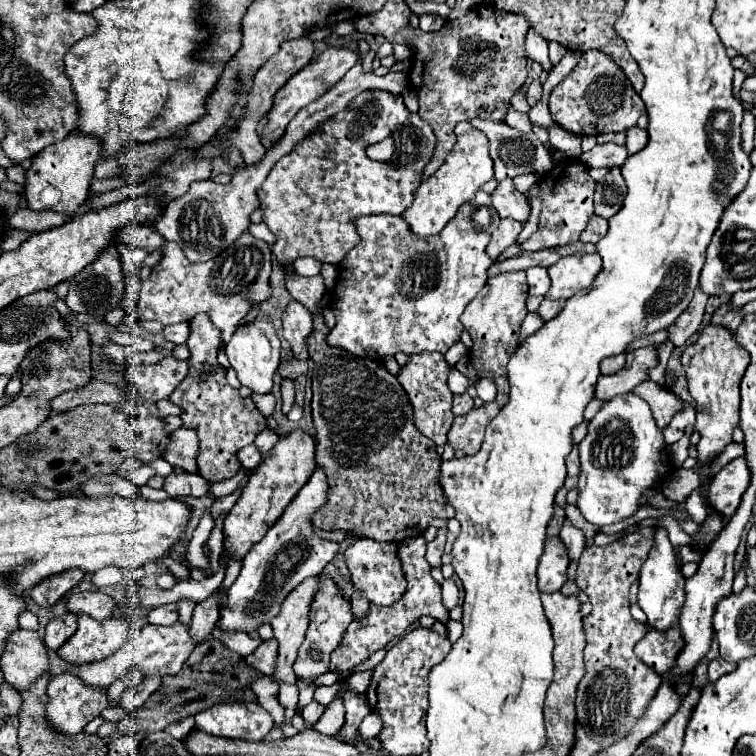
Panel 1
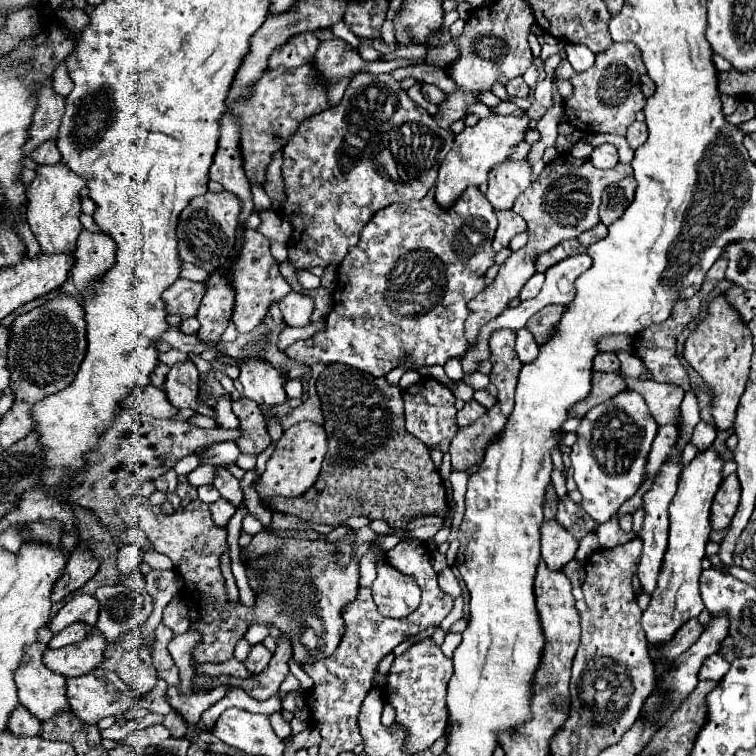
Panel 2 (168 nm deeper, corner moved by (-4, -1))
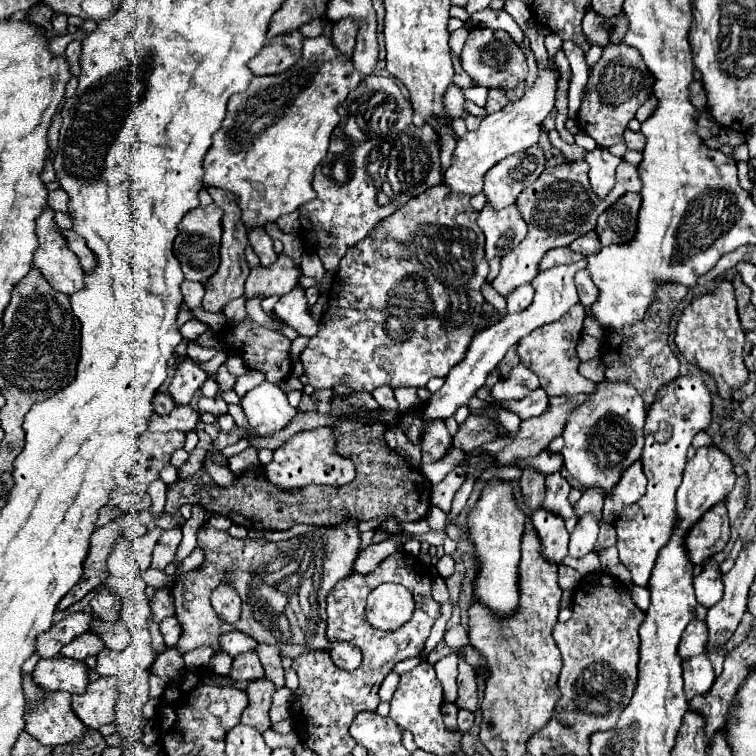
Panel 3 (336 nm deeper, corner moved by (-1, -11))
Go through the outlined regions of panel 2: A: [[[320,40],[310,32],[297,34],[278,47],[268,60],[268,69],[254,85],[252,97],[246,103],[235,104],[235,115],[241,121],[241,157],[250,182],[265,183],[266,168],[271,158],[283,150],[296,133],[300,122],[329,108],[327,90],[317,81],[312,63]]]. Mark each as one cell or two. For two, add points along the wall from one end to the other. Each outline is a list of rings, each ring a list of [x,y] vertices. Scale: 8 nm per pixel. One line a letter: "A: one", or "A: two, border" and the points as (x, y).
A: two, border (311, 63), (304, 63), (293, 68), (279, 66), (268, 69)

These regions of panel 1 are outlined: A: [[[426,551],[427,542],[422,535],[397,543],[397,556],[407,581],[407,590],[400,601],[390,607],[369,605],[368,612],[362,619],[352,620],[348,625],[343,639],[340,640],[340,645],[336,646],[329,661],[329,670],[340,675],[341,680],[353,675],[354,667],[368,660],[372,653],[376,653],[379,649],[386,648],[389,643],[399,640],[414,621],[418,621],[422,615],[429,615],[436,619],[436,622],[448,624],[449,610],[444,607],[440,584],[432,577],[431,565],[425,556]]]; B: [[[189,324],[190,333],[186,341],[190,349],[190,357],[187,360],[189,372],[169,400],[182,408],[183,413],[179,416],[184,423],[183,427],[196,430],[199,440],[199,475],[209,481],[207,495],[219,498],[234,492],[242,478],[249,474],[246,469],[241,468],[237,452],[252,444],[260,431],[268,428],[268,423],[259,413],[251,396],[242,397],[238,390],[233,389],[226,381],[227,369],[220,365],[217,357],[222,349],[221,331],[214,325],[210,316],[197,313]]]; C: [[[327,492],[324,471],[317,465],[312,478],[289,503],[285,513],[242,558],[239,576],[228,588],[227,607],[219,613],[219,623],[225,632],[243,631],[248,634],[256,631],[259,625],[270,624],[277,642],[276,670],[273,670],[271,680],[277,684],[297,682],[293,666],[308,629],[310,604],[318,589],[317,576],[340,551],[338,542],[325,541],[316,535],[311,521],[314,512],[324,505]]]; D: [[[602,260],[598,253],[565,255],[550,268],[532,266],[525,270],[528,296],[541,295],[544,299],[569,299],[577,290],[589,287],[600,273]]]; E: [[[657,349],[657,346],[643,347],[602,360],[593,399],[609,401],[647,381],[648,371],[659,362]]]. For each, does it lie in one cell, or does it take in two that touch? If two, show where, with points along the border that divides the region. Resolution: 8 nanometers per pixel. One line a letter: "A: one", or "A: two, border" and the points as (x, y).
A: one
B: two, border (241, 468), (234, 476), (221, 481), (209, 482)
C: two, border (316, 577), (309, 576), (302, 580), (283, 599), (279, 610), (269, 623)
D: two, border (547, 268), (550, 284), (542, 295)
E: two, border (626, 354), (624, 363), (617, 370), (611, 374), (601, 374)

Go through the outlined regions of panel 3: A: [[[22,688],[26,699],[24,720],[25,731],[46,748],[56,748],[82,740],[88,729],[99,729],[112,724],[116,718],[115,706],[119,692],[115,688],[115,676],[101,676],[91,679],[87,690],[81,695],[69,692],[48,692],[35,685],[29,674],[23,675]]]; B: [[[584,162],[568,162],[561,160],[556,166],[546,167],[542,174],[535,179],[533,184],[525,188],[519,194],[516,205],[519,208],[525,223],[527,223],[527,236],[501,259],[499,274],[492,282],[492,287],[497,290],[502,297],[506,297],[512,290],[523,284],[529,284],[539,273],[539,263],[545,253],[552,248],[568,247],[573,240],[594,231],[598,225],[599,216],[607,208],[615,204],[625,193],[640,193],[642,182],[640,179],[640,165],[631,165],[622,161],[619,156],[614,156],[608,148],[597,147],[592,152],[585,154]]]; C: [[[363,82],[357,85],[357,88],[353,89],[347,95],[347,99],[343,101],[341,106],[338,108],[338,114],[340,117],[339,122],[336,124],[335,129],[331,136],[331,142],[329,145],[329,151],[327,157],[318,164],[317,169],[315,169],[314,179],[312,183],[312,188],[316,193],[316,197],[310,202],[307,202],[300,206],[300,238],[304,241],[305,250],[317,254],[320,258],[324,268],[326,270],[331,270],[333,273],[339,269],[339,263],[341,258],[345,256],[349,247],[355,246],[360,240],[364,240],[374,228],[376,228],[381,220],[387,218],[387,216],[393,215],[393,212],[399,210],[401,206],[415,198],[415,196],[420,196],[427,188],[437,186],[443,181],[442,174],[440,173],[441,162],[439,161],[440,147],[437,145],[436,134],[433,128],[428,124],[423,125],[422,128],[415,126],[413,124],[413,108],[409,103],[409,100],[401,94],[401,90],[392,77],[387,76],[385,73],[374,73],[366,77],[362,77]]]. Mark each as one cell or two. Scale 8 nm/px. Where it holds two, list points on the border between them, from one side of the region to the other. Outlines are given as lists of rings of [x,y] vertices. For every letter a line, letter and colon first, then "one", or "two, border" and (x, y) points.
A: two, border (72, 695), (71, 709), (88, 728)
B: two, border (584, 160), (588, 165), (590, 188), (600, 198), (612, 189), (615, 169), (622, 161)
C: one

